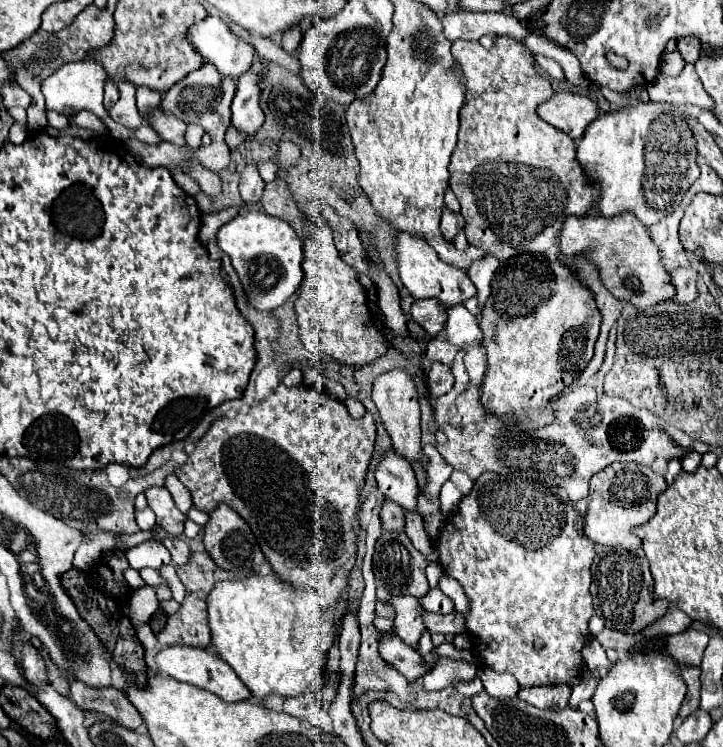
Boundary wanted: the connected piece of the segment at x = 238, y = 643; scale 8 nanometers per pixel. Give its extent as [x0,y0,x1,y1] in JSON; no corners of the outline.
[208,573,344,701]

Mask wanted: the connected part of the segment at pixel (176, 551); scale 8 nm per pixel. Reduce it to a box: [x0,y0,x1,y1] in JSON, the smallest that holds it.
[164,539,192,567]

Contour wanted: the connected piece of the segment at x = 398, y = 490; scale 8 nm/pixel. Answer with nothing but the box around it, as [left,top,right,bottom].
[374,449,420,511]

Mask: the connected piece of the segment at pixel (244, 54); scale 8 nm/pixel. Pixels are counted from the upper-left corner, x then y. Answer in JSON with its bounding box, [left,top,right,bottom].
[188,17,254,79]

